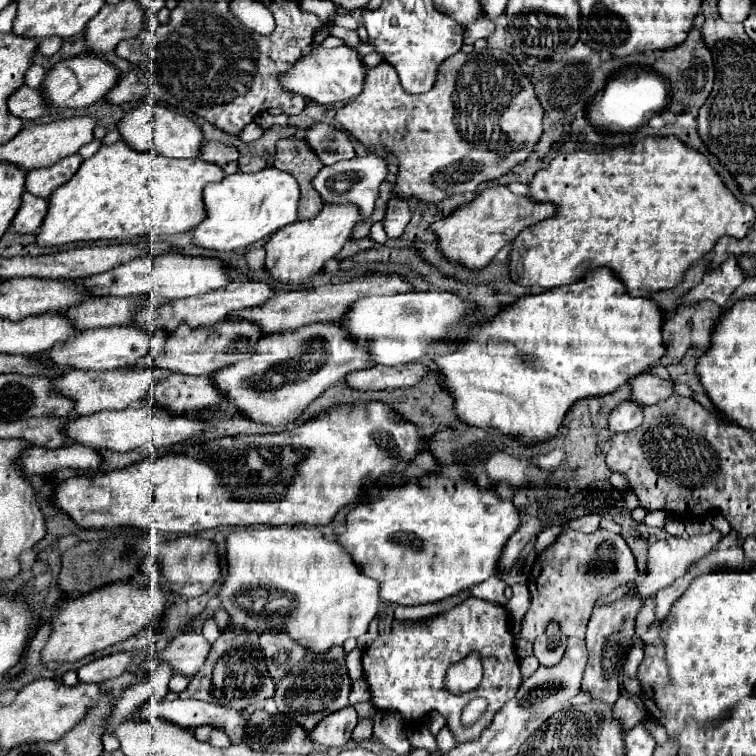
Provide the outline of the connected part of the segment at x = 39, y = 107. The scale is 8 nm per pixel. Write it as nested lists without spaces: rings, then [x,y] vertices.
[[[20,86],[8,98],[8,112],[22,120],[32,120],[50,112],[50,108],[44,106],[44,98],[40,94],[42,94],[40,90],[34,90],[30,86]]]

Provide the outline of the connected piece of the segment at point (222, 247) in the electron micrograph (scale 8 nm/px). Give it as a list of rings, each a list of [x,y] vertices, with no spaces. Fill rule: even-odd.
[[[268,166],[254,174],[232,174],[222,182],[206,184],[202,198],[206,206],[206,220],[192,230],[192,244],[208,250],[230,252],[236,248],[246,248],[274,234],[282,226],[292,224],[298,212],[300,190],[288,172]]]

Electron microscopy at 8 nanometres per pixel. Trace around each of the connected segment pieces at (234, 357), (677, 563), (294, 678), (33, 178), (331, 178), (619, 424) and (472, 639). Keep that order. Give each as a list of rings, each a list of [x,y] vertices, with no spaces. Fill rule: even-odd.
[[[240,320],[240,322],[216,322],[208,328],[188,328],[188,326],[180,326],[178,330],[174,330],[164,346],[162,358],[156,356],[154,358],[154,366],[156,368],[164,368],[170,372],[180,372],[180,374],[212,374],[222,366],[234,364],[238,360],[244,360],[248,356],[252,356],[252,352],[256,350],[256,342],[260,340],[260,330],[256,330],[256,326]]]
[[[712,530],[710,534],[700,534],[700,536],[690,536],[690,538],[666,538],[666,540],[658,540],[650,546],[648,552],[648,560],[646,560],[646,578],[642,582],[638,582],[630,594],[638,596],[638,598],[648,598],[654,596],[660,588],[672,584],[676,578],[684,576],[688,572],[688,566],[696,564],[700,558],[704,558],[708,552],[712,552],[712,548],[720,542],[720,534],[716,530]]]
[[[332,648],[326,654],[306,654],[304,656],[304,670],[298,674],[288,674],[276,684],[276,706],[282,714],[292,716],[304,730],[312,730],[324,716],[344,708],[348,704],[350,694],[350,678],[344,664],[344,652],[342,648]]]
[[[72,154],[72,156],[58,160],[54,166],[28,172],[26,174],[26,192],[30,192],[32,196],[48,198],[58,186],[66,184],[76,174],[80,164],[82,164],[82,158],[78,154]]]
[[[374,154],[364,158],[342,160],[332,166],[324,166],[312,180],[314,190],[320,194],[322,202],[326,204],[354,204],[360,210],[362,218],[368,218],[374,210],[374,200],[378,198],[378,186],[386,178],[386,162]]]
[[[632,400],[618,404],[608,418],[610,436],[620,434],[620,432],[630,432],[630,430],[638,428],[640,424],[642,424],[642,406],[634,404]]]
[[[468,596],[450,610],[420,622],[396,620],[390,632],[378,636],[372,646],[368,646],[362,656],[362,668],[374,708],[400,712],[406,726],[420,722],[428,712],[436,710],[448,718],[448,726],[452,728],[456,742],[478,740],[480,732],[490,724],[492,716],[518,692],[522,684],[518,656],[514,650],[514,636],[508,624],[508,610],[476,596]],[[470,652],[480,654],[484,668],[482,682],[472,692],[452,694],[444,684],[446,670],[448,666],[464,660]],[[474,698],[484,698],[488,702],[486,712],[472,726],[464,726],[462,710]]]

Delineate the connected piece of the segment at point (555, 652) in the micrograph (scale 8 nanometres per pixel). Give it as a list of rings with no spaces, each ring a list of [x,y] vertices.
[[[550,622],[544,634],[534,640],[534,656],[542,666],[554,666],[564,658],[566,652],[566,636],[562,634],[556,622]]]

